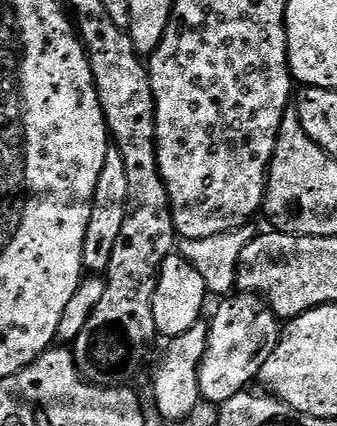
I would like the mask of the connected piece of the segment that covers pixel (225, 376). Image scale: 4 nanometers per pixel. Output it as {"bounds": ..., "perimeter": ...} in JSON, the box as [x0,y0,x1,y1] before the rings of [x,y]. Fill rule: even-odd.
{"bounds":[197,293,282,405],"perimeter":[[[236,293],[221,298],[219,303],[220,308],[213,313],[208,323],[208,344],[197,371],[201,400],[213,405],[230,401],[230,397],[249,390],[248,382],[255,380],[262,365],[270,361],[270,353],[274,353],[282,330],[281,320],[277,319],[268,308],[268,302],[259,295]]]}

